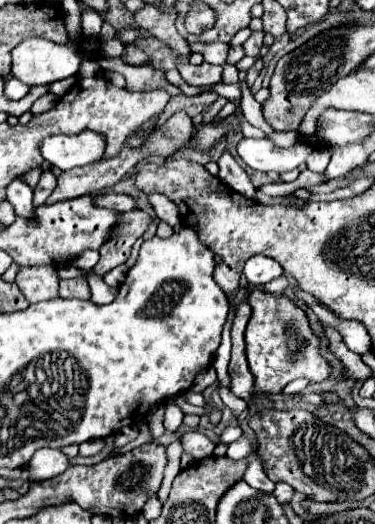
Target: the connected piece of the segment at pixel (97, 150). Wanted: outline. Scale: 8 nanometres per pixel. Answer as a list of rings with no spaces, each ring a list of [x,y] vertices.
[[[86,130],[76,136],[44,138],[40,154],[52,166],[58,166],[60,170],[72,170],[78,166],[98,162],[104,154],[104,148],[106,148],[106,138],[102,134]]]

